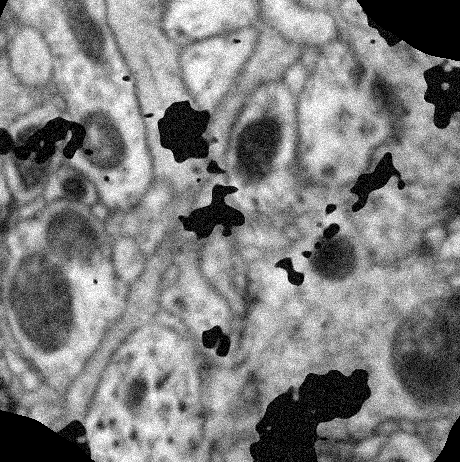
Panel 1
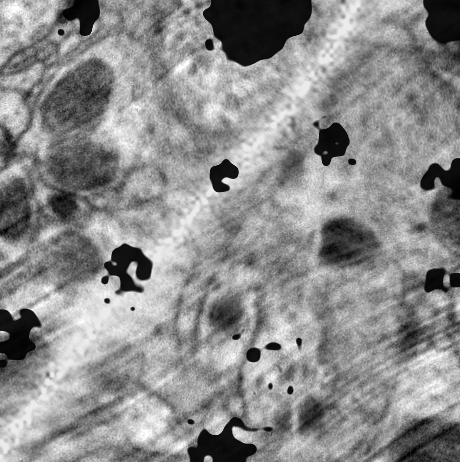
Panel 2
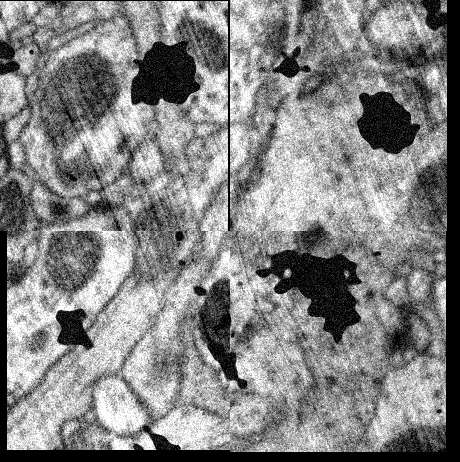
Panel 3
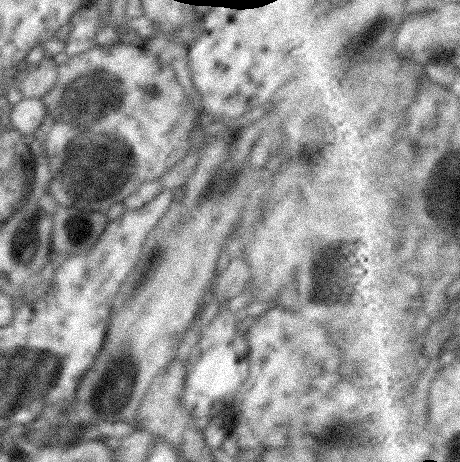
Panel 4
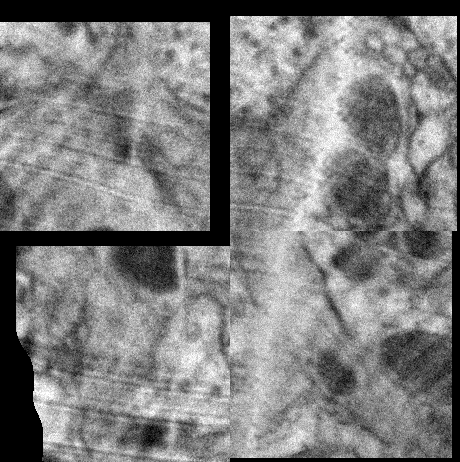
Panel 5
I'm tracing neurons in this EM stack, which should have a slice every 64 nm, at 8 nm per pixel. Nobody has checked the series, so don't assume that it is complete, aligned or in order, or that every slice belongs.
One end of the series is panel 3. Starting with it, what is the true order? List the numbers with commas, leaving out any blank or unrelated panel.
3, 1, 2, 5, 4

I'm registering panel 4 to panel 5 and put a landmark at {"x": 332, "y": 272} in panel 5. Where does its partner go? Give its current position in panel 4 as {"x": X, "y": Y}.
{"x": 110, "y": 286}

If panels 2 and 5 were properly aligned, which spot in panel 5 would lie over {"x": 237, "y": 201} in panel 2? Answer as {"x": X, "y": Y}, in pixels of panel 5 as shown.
{"x": 237, "y": 213}

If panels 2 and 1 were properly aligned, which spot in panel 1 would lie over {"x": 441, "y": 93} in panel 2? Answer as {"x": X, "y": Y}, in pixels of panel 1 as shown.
{"x": 356, "y": 433}

